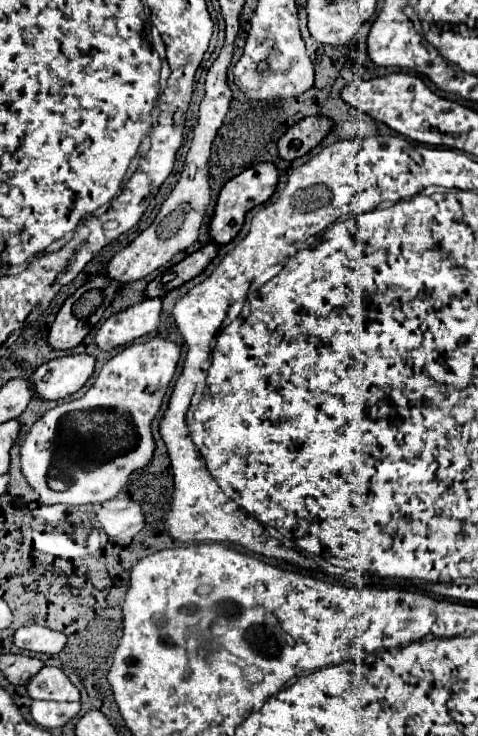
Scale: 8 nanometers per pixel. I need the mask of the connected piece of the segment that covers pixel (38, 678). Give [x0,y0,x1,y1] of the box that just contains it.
[26,666,80,702]

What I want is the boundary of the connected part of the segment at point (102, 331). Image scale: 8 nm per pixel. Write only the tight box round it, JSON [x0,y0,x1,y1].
[94,298,162,352]

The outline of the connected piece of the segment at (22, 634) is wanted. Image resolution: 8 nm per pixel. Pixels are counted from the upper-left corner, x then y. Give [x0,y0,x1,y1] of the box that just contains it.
[12,624,66,654]

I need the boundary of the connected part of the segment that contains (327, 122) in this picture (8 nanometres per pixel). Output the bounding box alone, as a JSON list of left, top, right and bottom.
[278,116,332,162]

